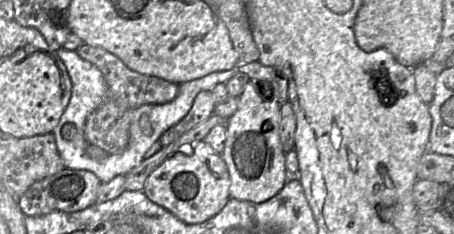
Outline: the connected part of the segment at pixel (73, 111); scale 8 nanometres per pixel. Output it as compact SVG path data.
M60 48L56 52L70 76L72 94L52 133L56 129L63 129L64 138L72 140L77 130L84 131L87 117L104 101L107 84L101 71L95 65L81 59L76 51Z

